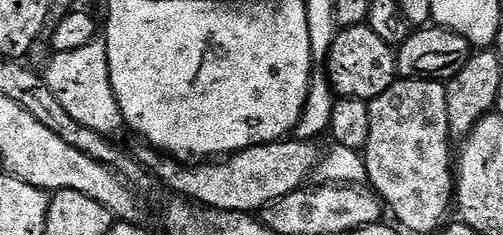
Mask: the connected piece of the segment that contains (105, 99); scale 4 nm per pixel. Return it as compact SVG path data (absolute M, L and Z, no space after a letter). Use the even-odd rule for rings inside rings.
M95 39L87 43L87 47L79 47L79 51L53 53L50 58L49 66L43 69L45 82L51 87L51 95L59 99L59 107L63 107L71 119L83 127L91 127L91 131L106 135L114 135L123 129L125 120L111 87L111 67L107 63L104 40Z

